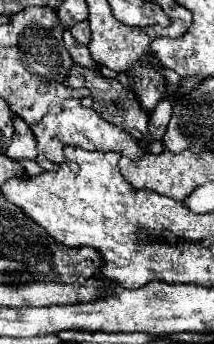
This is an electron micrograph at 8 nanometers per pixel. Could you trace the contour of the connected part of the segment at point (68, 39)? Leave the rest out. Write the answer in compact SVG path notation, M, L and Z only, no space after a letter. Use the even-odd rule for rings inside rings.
M68 28L64 30L64 46L66 46L66 50L70 52L70 56L72 56L72 60L74 60L76 64L86 66L86 68L90 68L90 70L98 70L98 64L92 60L88 46L80 44L80 42L70 34Z

